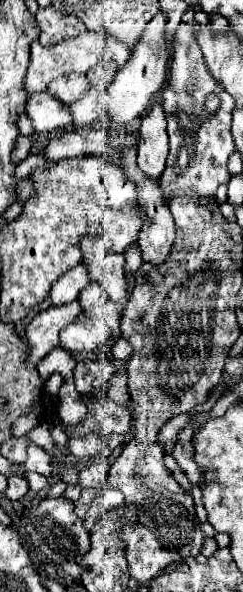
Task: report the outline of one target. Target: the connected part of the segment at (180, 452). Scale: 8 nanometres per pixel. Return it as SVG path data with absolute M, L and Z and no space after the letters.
M187 423L179 435L177 435L177 443L175 443L175 449L173 449L173 457L175 461L179 463L179 467L187 473L189 481L191 483L197 483L201 481L201 469L197 467L197 463L191 459L193 457L193 447L191 447L191 439L193 439L193 423Z

